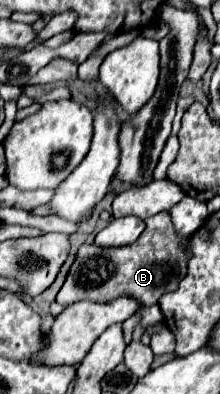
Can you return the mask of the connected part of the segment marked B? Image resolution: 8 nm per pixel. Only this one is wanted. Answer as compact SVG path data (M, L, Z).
M160 212L146 218L146 230L130 246L98 248L96 244L82 244L56 302L68 306L78 300L110 302L120 296L132 296L144 306L154 306L162 294L178 288L188 268L188 256L188 238L174 232L168 212Z

